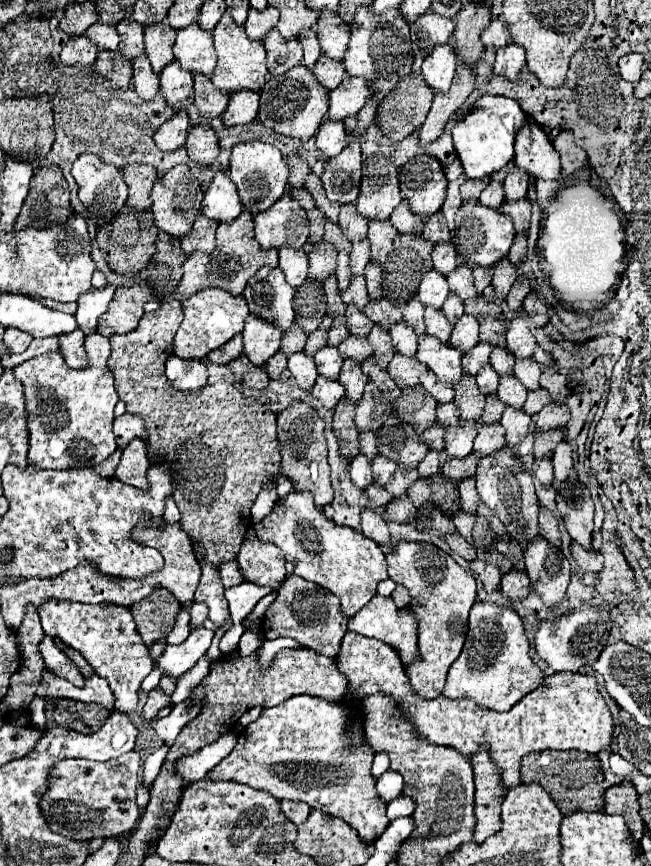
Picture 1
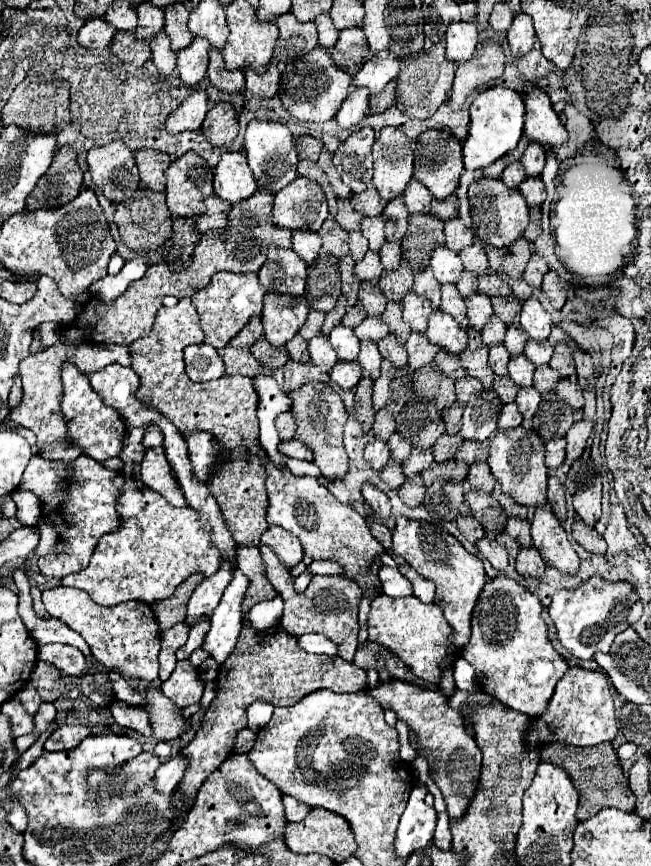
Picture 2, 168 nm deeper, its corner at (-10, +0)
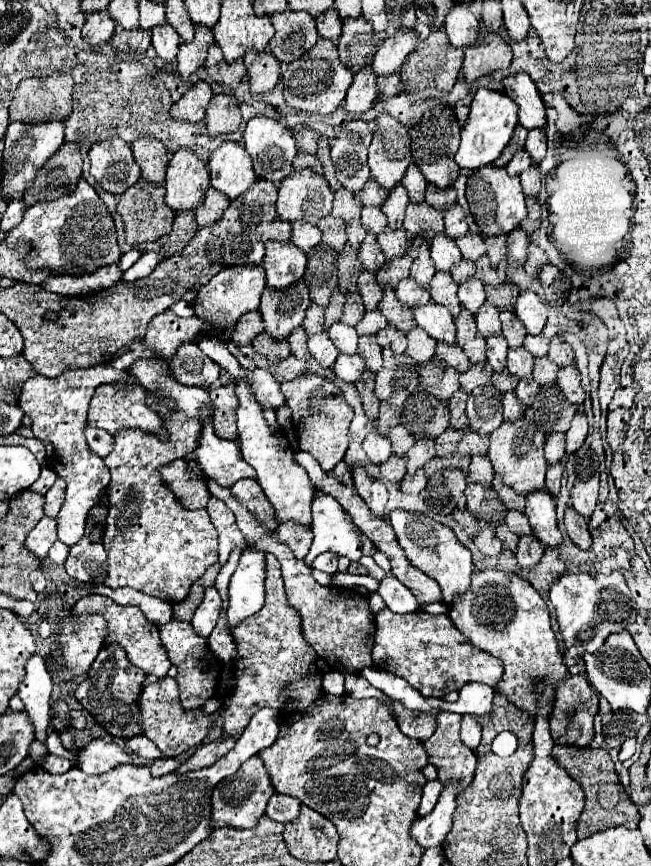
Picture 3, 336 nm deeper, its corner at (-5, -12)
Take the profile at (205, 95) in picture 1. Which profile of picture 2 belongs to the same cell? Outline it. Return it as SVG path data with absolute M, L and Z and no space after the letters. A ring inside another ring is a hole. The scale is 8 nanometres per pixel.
M217 50L211 52L207 78L211 80L213 88L217 88L219 92L225 92L225 94L237 94L237 92L243 92L243 88L245 88L243 86L245 74L243 72L227 72L223 66L223 56Z

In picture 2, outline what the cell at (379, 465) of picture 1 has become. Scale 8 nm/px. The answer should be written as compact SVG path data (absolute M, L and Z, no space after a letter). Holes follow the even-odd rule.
M393 434L393 436L387 440L387 444L389 444L389 448L391 448L391 460L393 460L395 464L403 464L403 462L407 460L407 456L411 454L411 444L409 444L409 440L401 438L399 434Z

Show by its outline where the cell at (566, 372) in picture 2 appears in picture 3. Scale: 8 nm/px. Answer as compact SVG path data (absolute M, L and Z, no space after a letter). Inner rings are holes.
M554 336L552 342L550 342L548 358L550 358L552 362L556 362L558 366L574 364L574 352L572 352L572 346L570 346L562 336Z

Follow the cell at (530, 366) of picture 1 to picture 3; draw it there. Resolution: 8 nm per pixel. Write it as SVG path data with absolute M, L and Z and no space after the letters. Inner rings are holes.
M526 334L526 340L524 340L524 348L528 348L530 352L532 352L532 356L534 358L542 358L542 356L546 356L548 354L548 338L544 338L544 336L530 336L530 334Z

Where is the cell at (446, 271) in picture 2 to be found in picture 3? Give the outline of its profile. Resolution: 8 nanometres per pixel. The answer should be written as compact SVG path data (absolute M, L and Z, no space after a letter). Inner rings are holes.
M440 232L438 236L434 236L434 240L432 240L432 260L434 260L436 270L442 270L442 272L450 272L452 266L462 260L460 248L456 246L454 238L446 236L446 232Z

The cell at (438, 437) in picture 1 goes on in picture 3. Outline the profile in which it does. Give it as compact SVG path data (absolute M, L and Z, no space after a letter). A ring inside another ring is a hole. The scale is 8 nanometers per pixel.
M458 390L452 398L450 398L450 424L456 428L464 428L466 426L466 400L468 400L468 392L466 390Z

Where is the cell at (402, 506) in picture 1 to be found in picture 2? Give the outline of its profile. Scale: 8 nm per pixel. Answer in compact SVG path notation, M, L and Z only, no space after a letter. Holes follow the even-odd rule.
M413 476L411 480L407 480L401 488L399 488L399 498L403 500L403 504L407 504L409 508L415 508L423 502L423 494L425 494L425 486L421 476Z

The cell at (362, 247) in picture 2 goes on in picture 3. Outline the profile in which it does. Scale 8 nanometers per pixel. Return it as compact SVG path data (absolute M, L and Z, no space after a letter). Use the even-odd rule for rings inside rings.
M360 218L358 220L350 220L350 224L346 226L346 234L348 234L348 244L352 248L358 248L360 242L364 240L364 236L366 236L366 230L362 228L362 220Z

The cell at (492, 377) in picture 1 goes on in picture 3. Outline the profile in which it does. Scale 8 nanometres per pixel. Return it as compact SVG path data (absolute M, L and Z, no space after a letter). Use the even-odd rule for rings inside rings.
M498 334L498 336L488 336L486 342L488 342L488 362L490 362L490 366L496 372L504 370L504 366L506 366L506 350L508 350L506 338L502 334Z

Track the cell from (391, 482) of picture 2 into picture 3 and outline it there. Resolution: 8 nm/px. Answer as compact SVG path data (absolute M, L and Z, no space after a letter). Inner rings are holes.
M392 454L384 464L380 464L380 472L384 480L390 482L400 482L406 474L406 456L396 456Z

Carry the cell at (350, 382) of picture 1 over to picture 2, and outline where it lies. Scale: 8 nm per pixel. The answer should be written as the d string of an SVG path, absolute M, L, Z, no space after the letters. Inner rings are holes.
M363 340L363 342L361 342L361 352L359 352L357 362L359 362L359 366L361 366L361 370L363 370L365 376L369 376L371 380L377 380L377 378L379 378L381 356L379 356L377 344Z

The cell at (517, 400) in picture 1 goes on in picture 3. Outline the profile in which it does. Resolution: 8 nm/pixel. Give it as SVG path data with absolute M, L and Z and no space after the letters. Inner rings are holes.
M510 348L508 350L508 362L506 368L510 370L510 374L522 378L530 378L532 376L532 366L534 366L534 358L530 356L530 352L526 352L526 348Z

